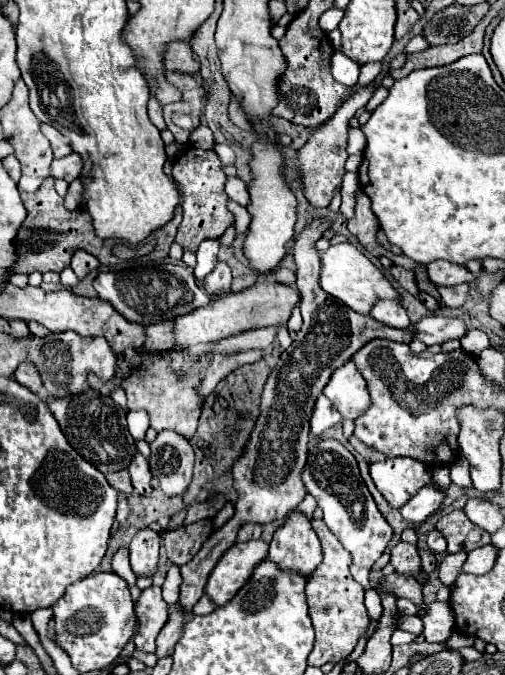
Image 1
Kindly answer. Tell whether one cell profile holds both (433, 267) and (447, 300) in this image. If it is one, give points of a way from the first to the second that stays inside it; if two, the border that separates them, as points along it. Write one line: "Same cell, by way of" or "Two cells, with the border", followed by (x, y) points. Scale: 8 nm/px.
Two cells, with the border (438, 287), (452, 287), (459, 286), (460, 284), (471, 283)

